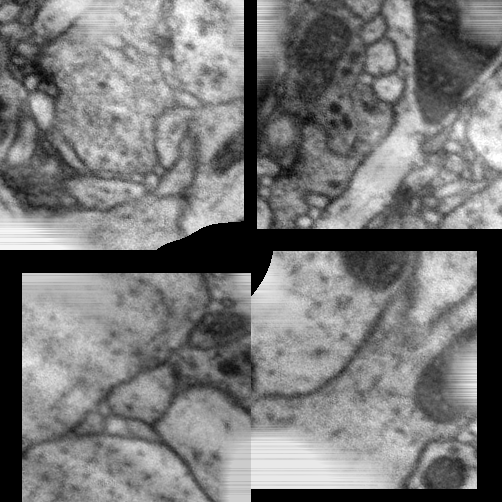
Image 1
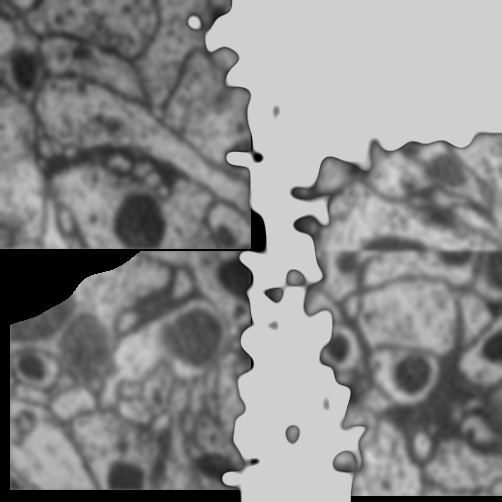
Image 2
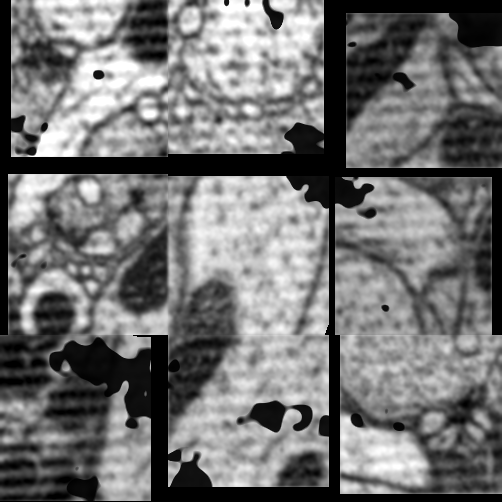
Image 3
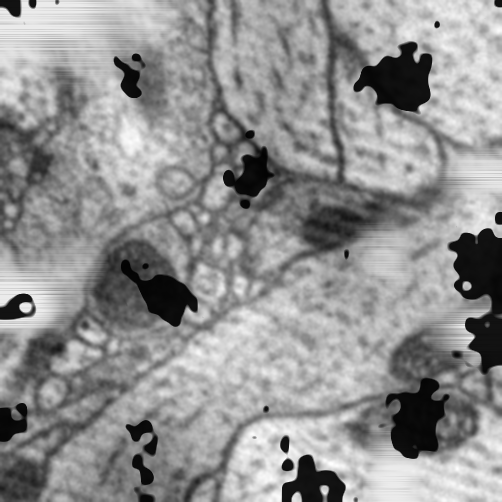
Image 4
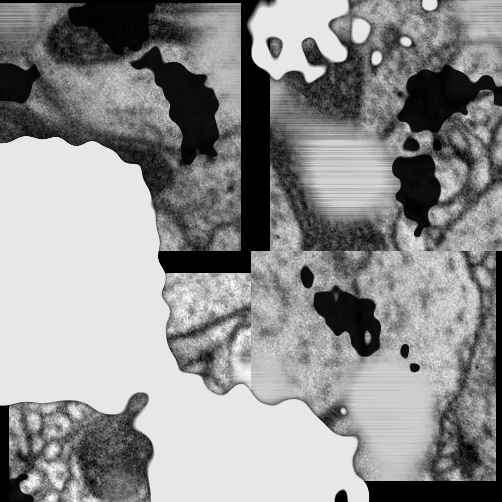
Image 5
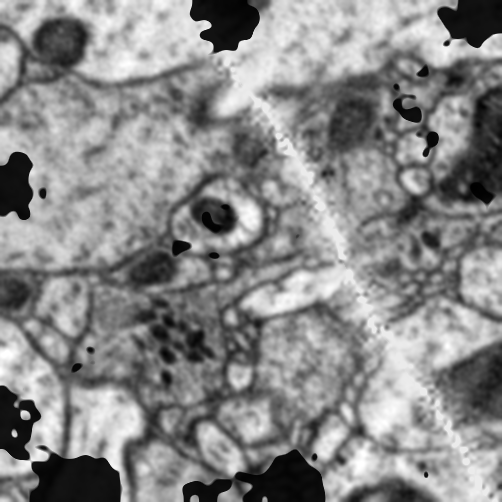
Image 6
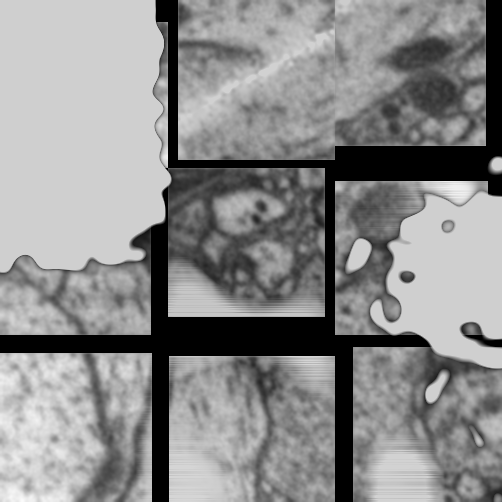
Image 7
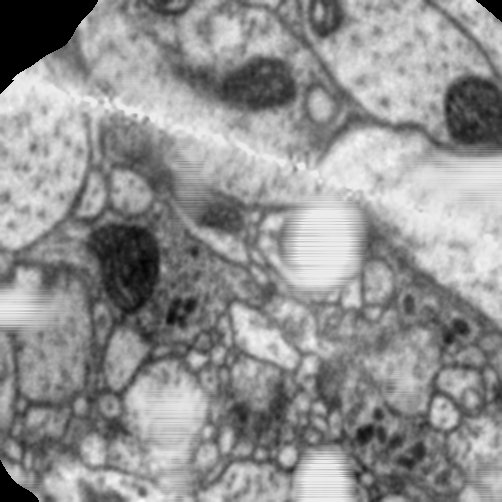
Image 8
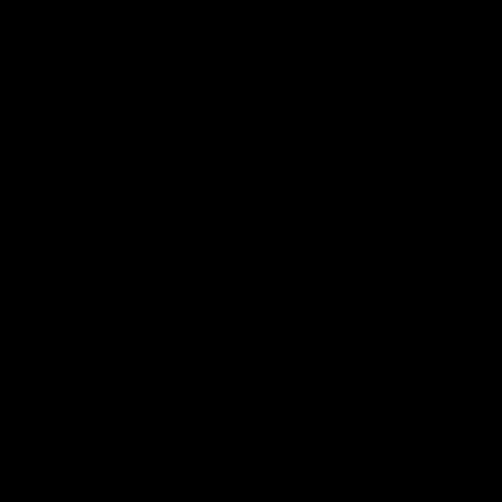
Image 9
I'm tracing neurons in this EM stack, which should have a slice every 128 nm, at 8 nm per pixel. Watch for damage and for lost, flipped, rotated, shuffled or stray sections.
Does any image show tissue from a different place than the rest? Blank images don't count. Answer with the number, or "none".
2

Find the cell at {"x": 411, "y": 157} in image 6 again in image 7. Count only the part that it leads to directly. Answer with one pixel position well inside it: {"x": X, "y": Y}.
{"x": 450, "y": 131}

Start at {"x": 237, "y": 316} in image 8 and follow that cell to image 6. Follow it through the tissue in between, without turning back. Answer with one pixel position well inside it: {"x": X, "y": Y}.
{"x": 301, "y": 288}

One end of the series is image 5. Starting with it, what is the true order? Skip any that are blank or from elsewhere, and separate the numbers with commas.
5, 4, 7, 3, 1, 6, 8

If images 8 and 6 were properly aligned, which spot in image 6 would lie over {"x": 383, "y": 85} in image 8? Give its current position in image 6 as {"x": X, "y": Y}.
{"x": 147, "y": 43}

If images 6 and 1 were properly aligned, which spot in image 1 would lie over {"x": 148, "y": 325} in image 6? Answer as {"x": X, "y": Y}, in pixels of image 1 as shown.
{"x": 231, "y": 384}

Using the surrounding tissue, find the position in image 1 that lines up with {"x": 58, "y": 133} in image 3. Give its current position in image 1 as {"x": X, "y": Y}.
{"x": 384, "y": 172}

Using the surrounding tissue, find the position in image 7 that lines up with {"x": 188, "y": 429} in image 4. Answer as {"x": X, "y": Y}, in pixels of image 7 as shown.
{"x": 359, "y": 25}

